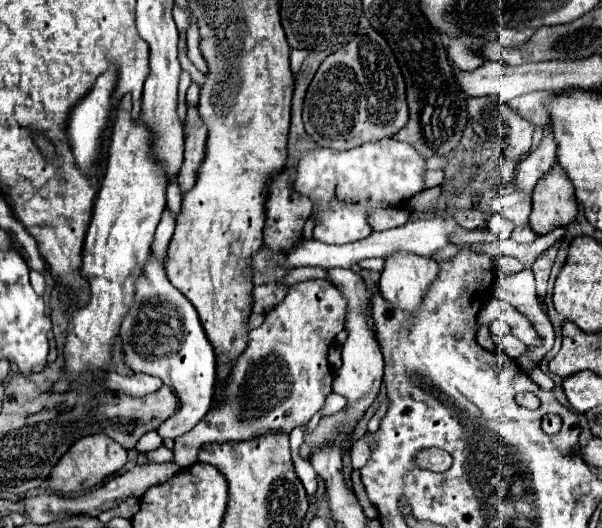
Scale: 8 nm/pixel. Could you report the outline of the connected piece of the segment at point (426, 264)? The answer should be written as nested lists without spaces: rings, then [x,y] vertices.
[[[397,252],[397,256],[385,260],[385,268],[381,270],[381,294],[393,306],[413,312],[421,306],[421,298],[437,278],[437,272],[439,264],[433,258],[405,256],[405,252]]]

